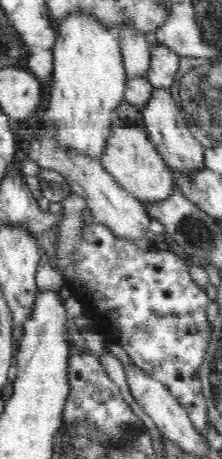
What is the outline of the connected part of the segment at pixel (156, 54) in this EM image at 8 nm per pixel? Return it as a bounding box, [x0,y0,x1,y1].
[146,44,180,90]

